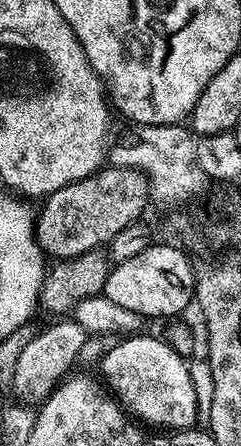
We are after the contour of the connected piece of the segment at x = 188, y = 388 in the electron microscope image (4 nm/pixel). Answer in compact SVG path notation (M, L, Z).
M128 335L120 339L115 349L109 350L109 354L105 354L101 365L102 379L109 385L120 405L140 421L148 420L143 422L151 426L164 424L167 430L190 429L194 425L191 423L195 415L200 415L201 409L188 361L179 356L166 339L154 340L151 336L143 335Z

